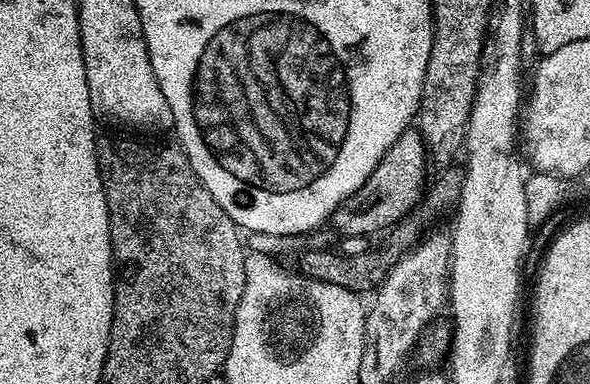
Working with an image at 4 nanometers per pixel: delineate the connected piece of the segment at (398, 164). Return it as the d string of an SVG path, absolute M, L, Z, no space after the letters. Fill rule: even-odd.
M410 129L383 153L379 165L375 165L373 172L367 177L367 181L345 202L337 206L337 210L331 216L332 226L341 230L342 236L368 235L376 236L377 230L388 229L399 220L404 219L423 198L426 190L425 170L431 164L430 156L427 154L424 139L421 132Z

